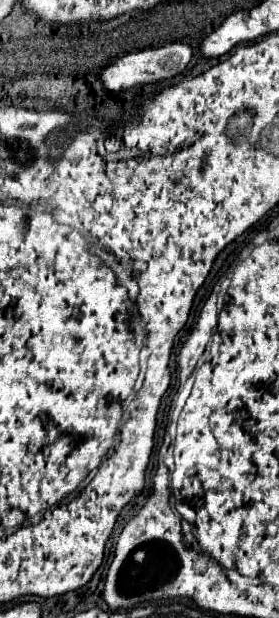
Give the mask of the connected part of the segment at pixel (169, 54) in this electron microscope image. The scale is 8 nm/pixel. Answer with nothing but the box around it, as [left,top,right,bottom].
[101,43,193,91]

